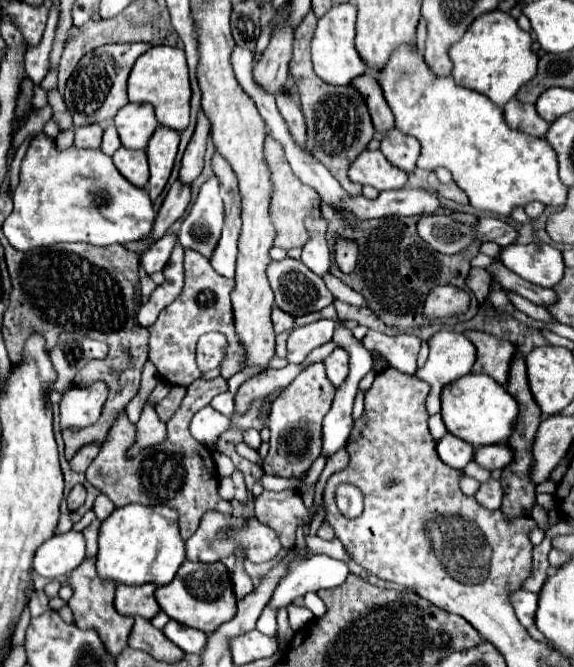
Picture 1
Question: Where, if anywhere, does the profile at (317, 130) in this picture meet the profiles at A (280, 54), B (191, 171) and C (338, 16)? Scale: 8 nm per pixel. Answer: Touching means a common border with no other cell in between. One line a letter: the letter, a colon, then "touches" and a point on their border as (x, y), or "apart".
A: touches (292, 53)
B: apart
C: touches (312, 63)

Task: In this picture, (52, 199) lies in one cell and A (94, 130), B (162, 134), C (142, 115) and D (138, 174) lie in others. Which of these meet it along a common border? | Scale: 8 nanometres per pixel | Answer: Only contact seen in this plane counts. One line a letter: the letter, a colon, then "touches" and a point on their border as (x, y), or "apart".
A: touches (92, 148)
B: touches (148, 194)
C: touches (117, 133)
D: touches (120, 173)

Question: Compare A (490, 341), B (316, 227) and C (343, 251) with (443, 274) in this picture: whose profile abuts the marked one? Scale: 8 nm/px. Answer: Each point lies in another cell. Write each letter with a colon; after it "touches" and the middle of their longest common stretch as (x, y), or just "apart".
A: apart
B: touches (327, 241)
C: touches (335, 257)

